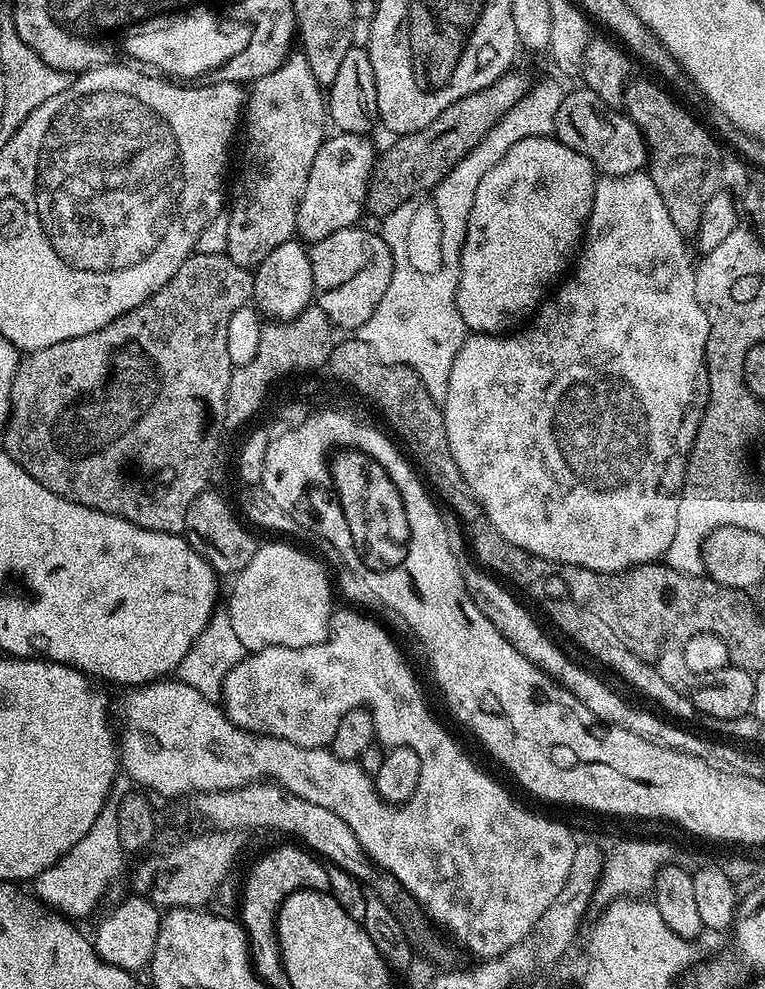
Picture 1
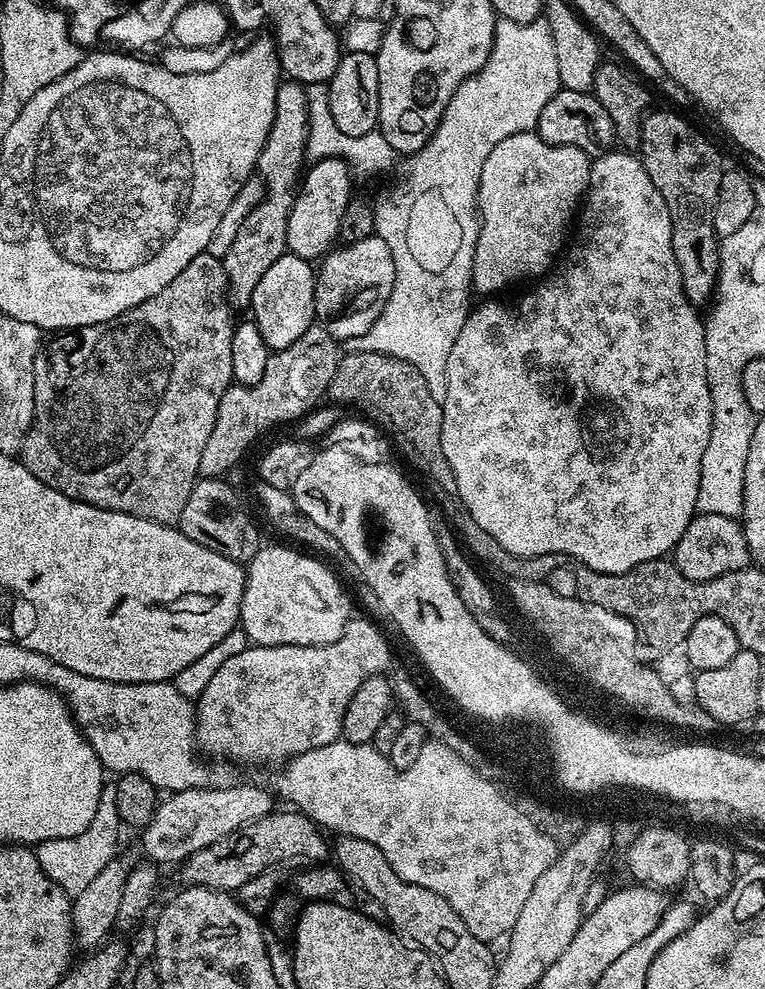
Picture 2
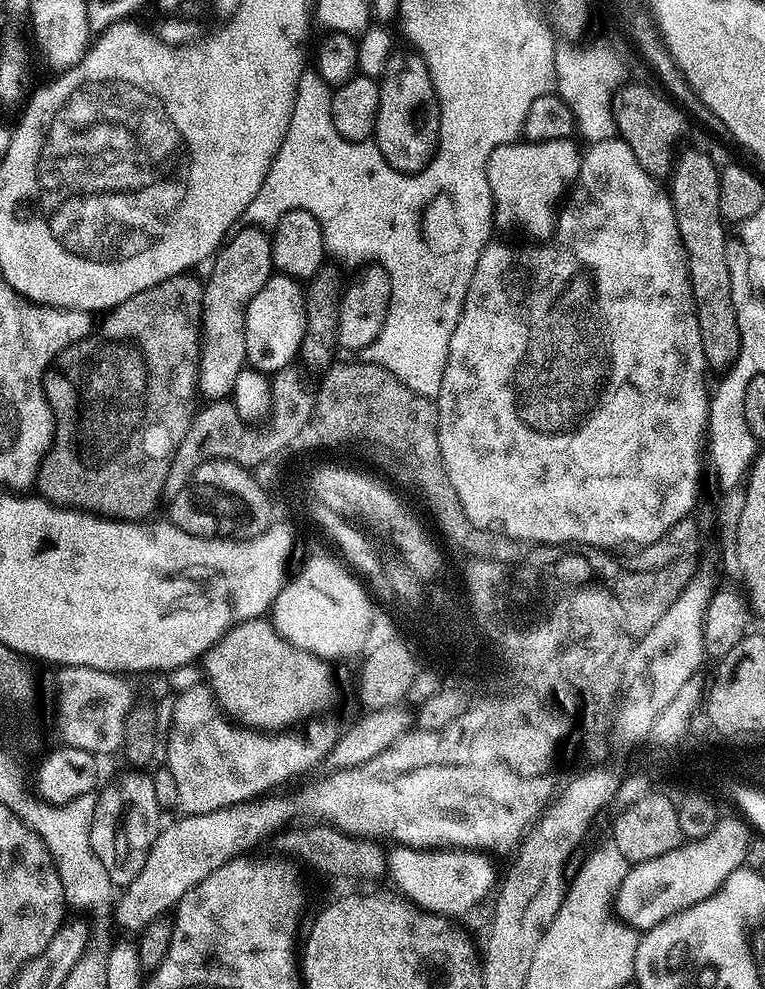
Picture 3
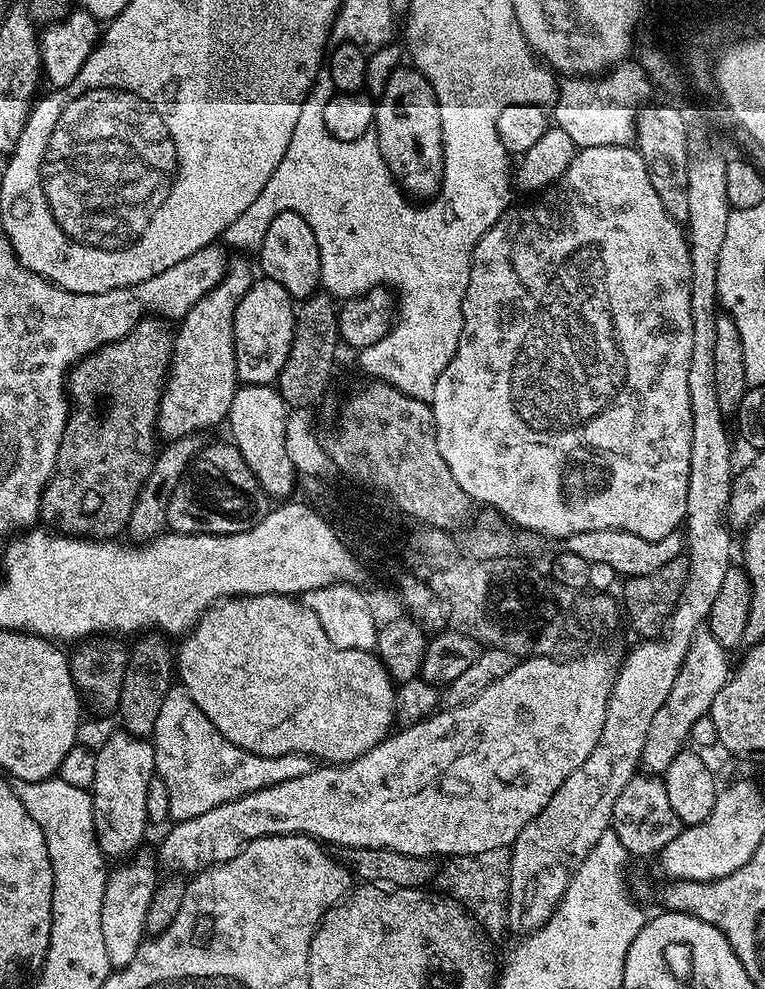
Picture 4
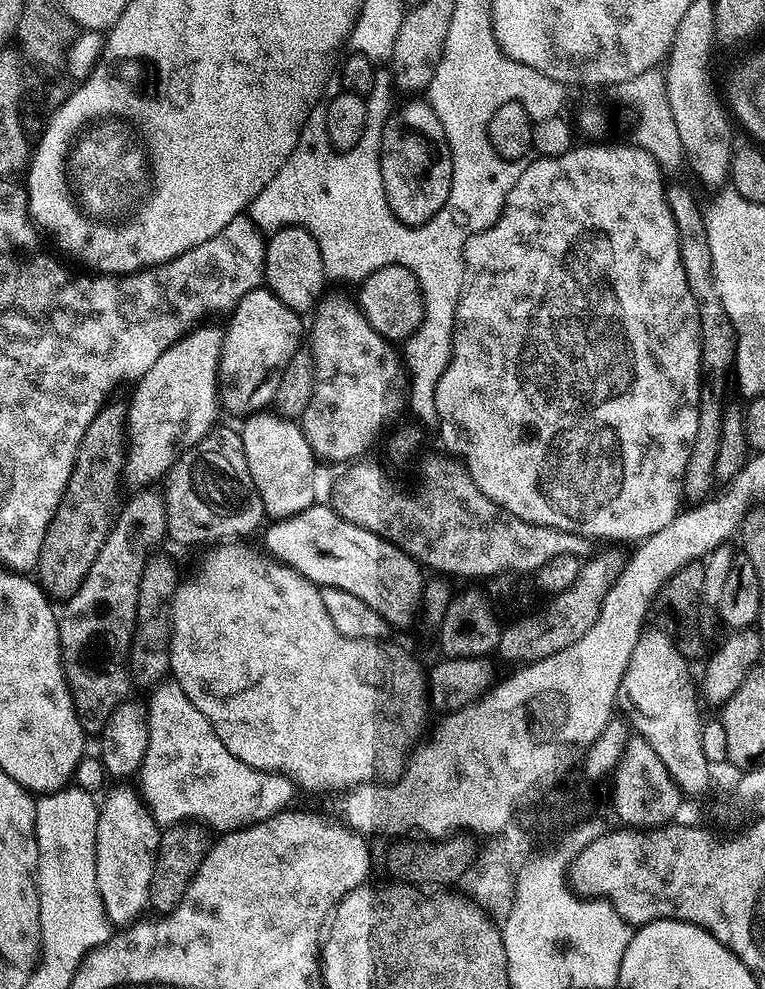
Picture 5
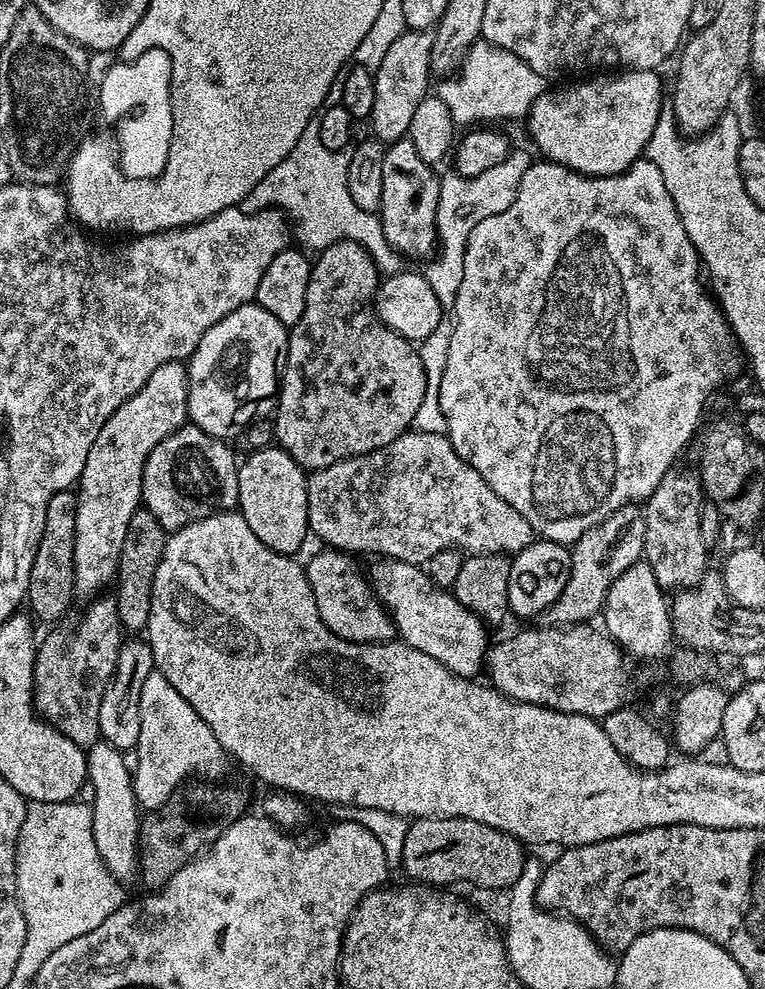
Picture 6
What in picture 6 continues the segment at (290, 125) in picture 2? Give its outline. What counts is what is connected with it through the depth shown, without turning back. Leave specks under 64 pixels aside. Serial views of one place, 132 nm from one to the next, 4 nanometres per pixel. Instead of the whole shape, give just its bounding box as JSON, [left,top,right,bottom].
[74,360,188,597]

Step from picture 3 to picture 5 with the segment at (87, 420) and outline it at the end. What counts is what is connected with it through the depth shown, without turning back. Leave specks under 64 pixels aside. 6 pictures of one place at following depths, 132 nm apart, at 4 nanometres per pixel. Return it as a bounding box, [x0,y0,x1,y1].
[34,404,126,602]

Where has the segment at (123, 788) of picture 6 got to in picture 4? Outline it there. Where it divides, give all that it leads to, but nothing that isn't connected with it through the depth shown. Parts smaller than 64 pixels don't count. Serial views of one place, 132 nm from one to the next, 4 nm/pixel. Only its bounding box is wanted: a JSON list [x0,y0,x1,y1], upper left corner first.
[102,851,158,969]

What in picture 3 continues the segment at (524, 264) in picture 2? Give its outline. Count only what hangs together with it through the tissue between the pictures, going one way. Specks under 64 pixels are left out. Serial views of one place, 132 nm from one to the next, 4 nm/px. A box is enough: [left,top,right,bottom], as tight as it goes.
[492,139,582,242]

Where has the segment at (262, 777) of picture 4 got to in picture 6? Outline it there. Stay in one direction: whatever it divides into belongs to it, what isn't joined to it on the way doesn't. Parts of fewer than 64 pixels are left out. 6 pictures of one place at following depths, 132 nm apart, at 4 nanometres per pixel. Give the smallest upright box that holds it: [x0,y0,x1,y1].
[132,670,230,810]

